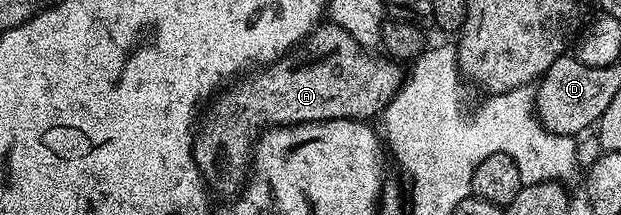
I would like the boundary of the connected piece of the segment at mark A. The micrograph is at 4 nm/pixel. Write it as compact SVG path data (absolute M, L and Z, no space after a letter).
M332 22L322 23L314 28L309 33L309 39L304 41L305 57L294 68L289 58L282 58L276 64L254 71L248 77L250 80L246 84L238 83L233 86L238 88L230 87L224 94L218 95L212 101L213 109L210 110L205 125L203 120L193 141L193 157L201 167L206 185L223 196L236 197L246 183L247 169L251 164L255 141L262 131L270 126L310 124L320 120L368 121L373 118L369 116L375 115L376 112L377 115L384 113L385 107L393 101L393 95L402 86L403 72L397 69L400 67L392 59L380 60L379 57L364 52L361 46L363 46L362 41L351 38L351 34L347 34L345 28L340 28L338 24Z

